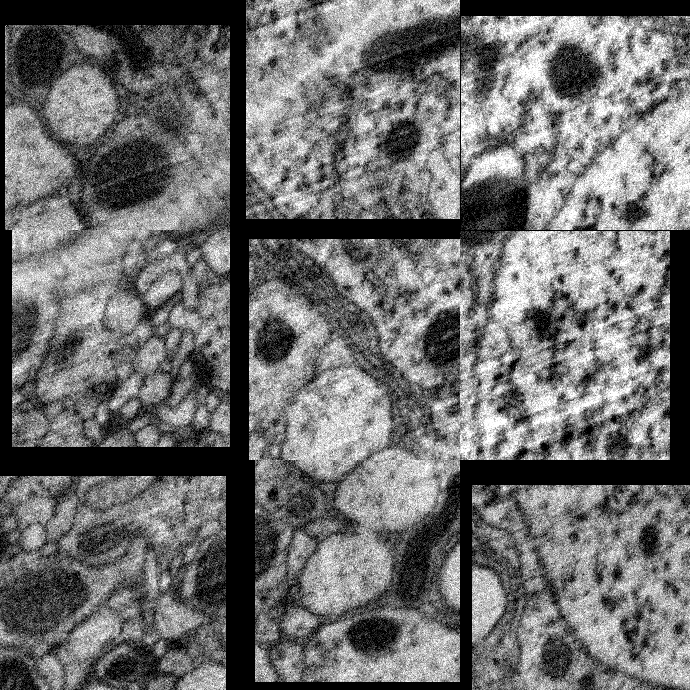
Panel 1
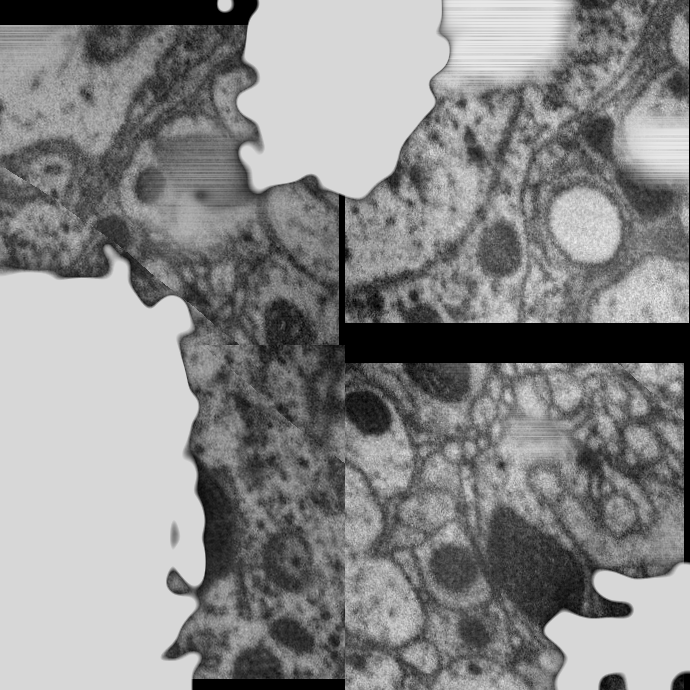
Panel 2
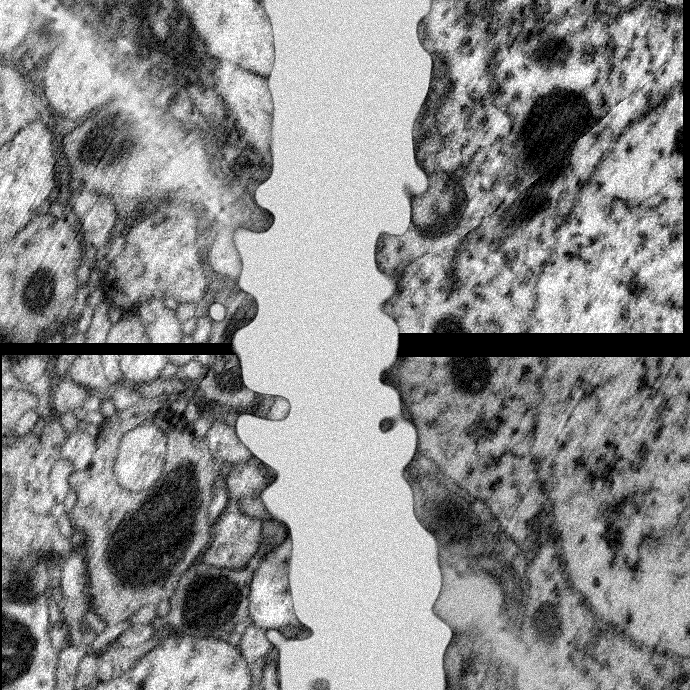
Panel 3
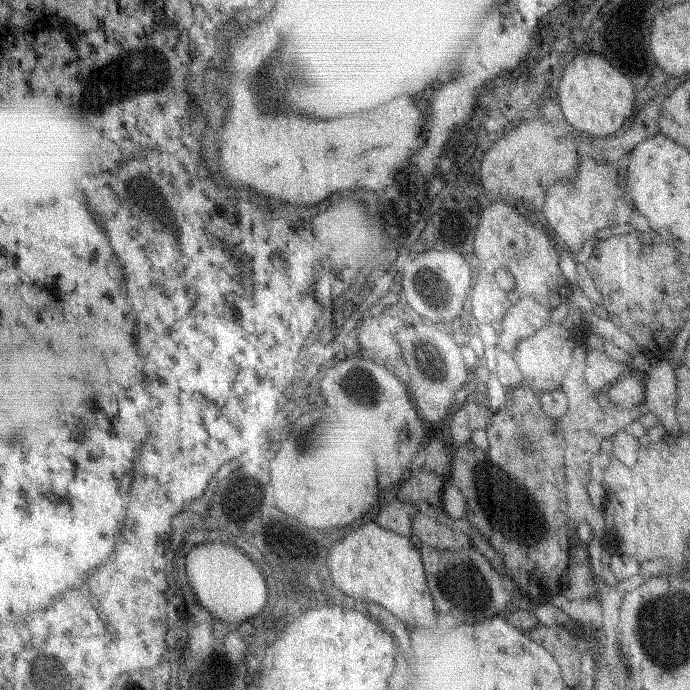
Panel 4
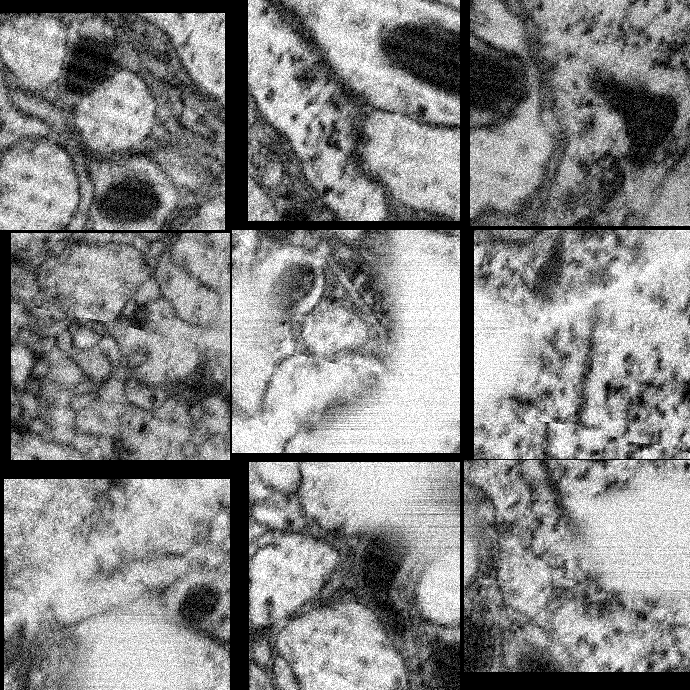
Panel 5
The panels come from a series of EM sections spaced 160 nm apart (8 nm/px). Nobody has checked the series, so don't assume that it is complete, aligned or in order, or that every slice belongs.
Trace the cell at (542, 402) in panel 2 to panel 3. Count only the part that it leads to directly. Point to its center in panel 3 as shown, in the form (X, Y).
(165, 332)

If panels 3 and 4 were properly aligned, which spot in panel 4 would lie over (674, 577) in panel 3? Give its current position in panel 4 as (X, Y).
(19, 550)

